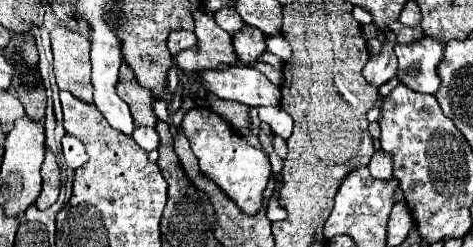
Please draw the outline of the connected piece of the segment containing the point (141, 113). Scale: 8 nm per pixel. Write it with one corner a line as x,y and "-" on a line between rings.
128,64
120,66
120,78
118,78
118,84
116,84
116,92
130,106
130,112
132,112
132,118
134,118
136,126
152,126
152,128
156,126
158,118
152,112
154,96
152,96
150,90
142,88
136,82

